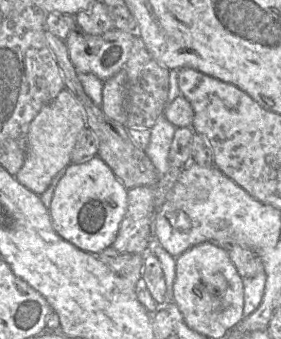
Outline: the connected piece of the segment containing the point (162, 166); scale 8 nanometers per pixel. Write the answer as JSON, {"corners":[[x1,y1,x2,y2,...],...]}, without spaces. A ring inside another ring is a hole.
{"corners":[[164,115,159,116,150,129,150,140,144,151,155,166,159,177,168,170,168,154,175,130,176,127]]}

